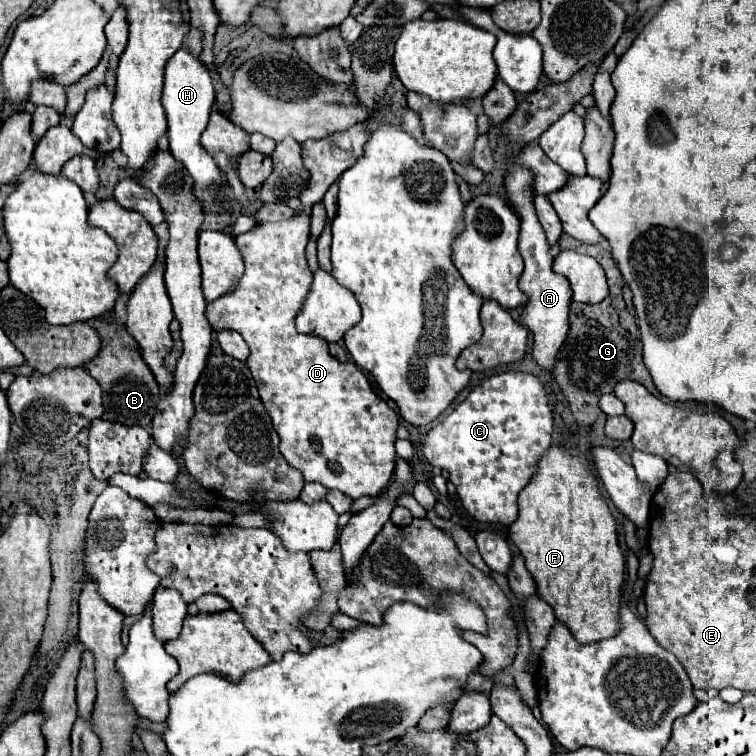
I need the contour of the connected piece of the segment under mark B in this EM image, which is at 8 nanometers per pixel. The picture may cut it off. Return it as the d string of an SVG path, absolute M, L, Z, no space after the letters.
M106 318L94 320L94 330L100 336L100 352L96 358L84 364L88 374L100 384L104 392L104 418L124 426L142 426L148 428L156 406L160 400L160 386L154 380L150 368L142 360L134 338L118 322L108 322Z

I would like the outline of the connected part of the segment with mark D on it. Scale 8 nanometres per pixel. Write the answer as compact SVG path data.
M368 122L352 126L346 132L332 134L330 138L302 144L302 160L310 170L308 188L300 194L304 210L300 210L290 220L256 224L250 232L240 234L236 238L236 246L244 258L244 276L238 280L238 286L232 294L218 298L218 302L210 302L206 308L206 318L212 330L234 330L248 342L252 354L246 364L258 386L260 400L272 418L274 430L280 436L280 454L286 458L286 462L292 468L298 468L306 482L320 482L324 488L340 490L352 500L362 496L378 496L390 484L396 458L394 440L398 414L388 408L388 404L372 390L368 378L354 362L338 362L334 356L330 356L328 342L300 334L294 326L294 320L302 308L302 302L306 300L306 292L310 290L312 282L312 272L304 256L304 248L310 238L310 210L324 198L332 182L338 180L350 166L354 166L360 156L364 156L366 140Z

